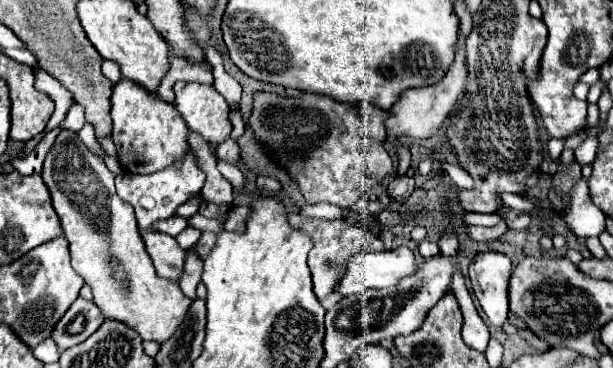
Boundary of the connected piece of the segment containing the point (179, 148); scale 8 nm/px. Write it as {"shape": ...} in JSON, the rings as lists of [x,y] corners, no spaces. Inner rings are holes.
{"shape":[[[120,80],[112,92],[112,138],[120,164],[126,172],[150,174],[164,170],[166,166],[184,160],[188,152],[188,126],[172,104],[166,104],[162,98],[142,90],[142,86]]]}

